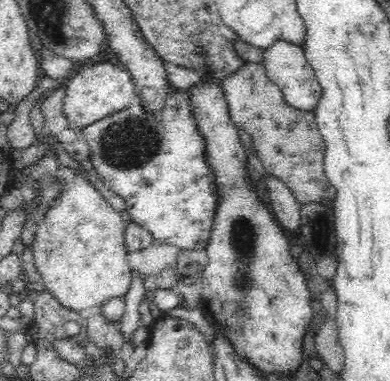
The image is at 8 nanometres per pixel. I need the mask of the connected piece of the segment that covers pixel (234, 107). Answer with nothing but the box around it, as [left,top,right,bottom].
[222,63,336,205]

